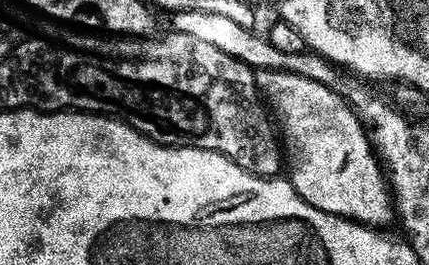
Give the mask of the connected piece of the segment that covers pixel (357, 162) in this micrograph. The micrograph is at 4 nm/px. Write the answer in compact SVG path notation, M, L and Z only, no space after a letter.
M260 71L257 72L257 76L259 92L264 96L280 128L285 162L289 166L290 163L294 166L292 182L299 197L308 201L310 207L341 219L362 223L366 227L386 229L390 222L395 222L396 200L392 194L388 176L374 150L366 127L353 107L332 89L287 71Z

